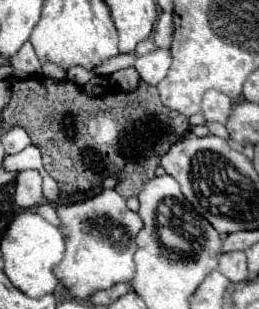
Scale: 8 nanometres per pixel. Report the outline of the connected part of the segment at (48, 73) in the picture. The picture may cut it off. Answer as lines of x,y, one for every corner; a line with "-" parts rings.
44,63
44,65
42,65
42,75
44,75
44,77
50,77
52,81
64,81
64,79
66,79
64,69
60,69
60,67
54,65
54,63

